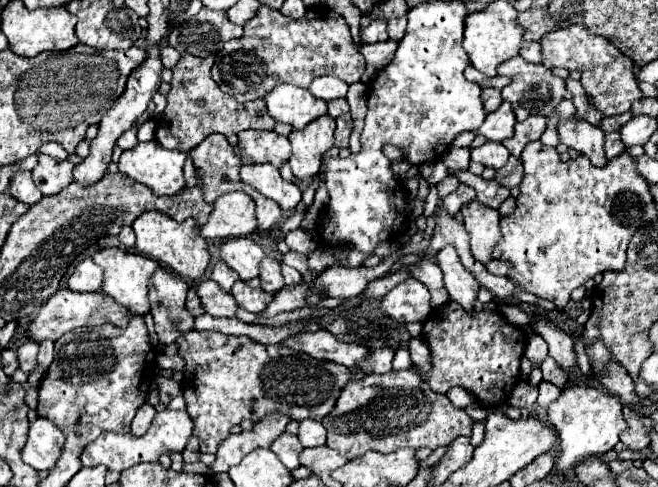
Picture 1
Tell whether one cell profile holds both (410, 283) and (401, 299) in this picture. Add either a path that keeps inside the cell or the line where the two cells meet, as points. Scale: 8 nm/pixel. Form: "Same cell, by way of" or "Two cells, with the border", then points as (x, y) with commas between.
Same cell, by way of (400, 296)

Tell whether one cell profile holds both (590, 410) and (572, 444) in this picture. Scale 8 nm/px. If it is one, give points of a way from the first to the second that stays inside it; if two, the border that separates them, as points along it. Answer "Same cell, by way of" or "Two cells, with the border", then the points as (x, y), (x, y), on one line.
Same cell, by way of (580, 425)

